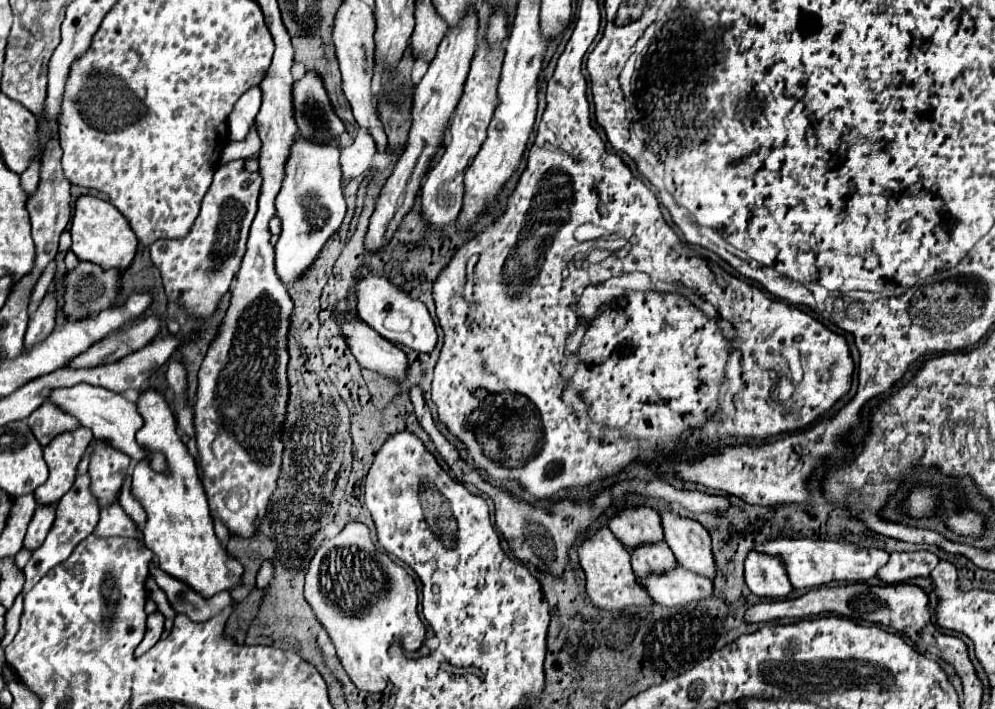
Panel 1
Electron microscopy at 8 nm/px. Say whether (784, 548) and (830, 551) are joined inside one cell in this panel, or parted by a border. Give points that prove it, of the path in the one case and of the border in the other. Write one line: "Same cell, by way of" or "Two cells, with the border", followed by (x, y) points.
Same cell, by way of (807, 546)

